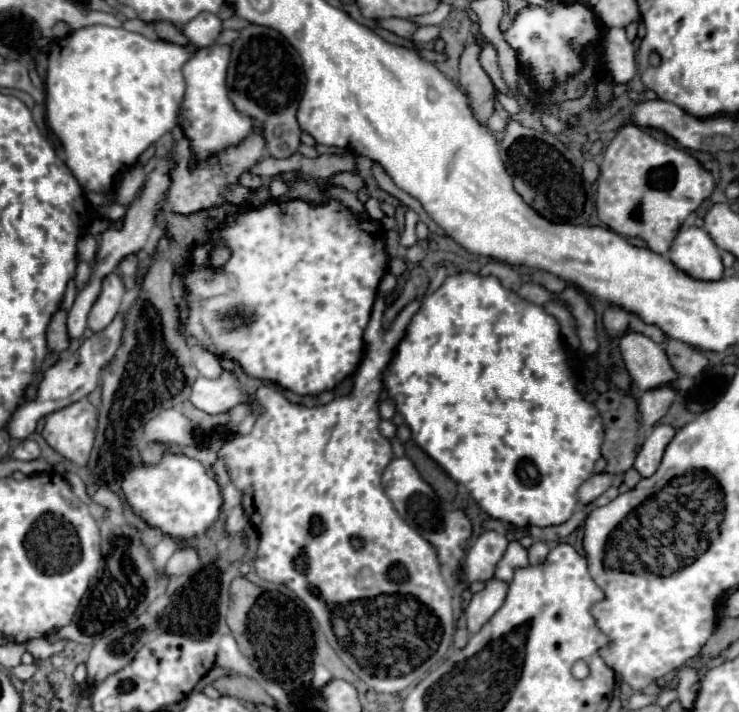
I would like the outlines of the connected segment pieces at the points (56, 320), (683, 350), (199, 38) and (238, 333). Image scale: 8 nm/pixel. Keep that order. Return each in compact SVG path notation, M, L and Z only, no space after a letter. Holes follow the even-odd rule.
M60 309L48 325L48 347L52 353L58 355L58 353L66 351L68 345L70 345L70 337L66 331L66 311Z
M670 339L666 347L666 355L680 377L696 377L708 365L708 359L704 357L702 351L676 339Z
M200 13L192 21L188 21L188 25L182 27L182 33L188 37L188 41L198 47L208 47L210 43L214 43L220 31L222 19L214 13Z
M270 199L256 209L226 215L208 241L196 243L190 251L190 265L182 273L188 317L180 325L180 333L192 335L218 359L232 359L252 379L268 377L298 395L328 391L344 381L362 359L362 333L388 267L384 231L382 223L362 219L336 199L322 203ZM216 243L226 245L232 253L222 267L210 263L210 251Z

